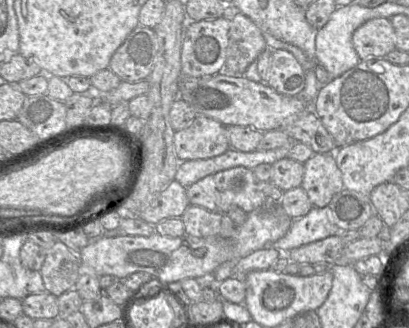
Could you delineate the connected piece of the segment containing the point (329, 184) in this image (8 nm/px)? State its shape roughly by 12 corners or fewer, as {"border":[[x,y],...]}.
{"border":[[314,153],[301,187],[313,207],[344,189],[335,153]]}

